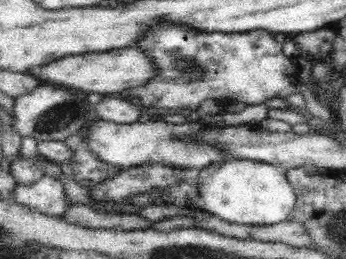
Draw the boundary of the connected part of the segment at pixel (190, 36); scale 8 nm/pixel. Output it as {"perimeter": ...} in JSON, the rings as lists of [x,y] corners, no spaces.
{"perimeter":[[[162,22],[158,23],[156,26],[152,26],[148,30],[148,35],[145,38],[140,40],[140,43],[135,43],[136,47],[145,48],[145,52],[149,52],[149,56],[152,56],[152,60],[156,61],[158,65],[157,75],[154,76],[152,79],[149,79],[148,82],[142,84],[140,87],[137,88],[126,88],[125,91],[119,92],[118,96],[122,99],[130,99],[130,92],[134,92],[134,95],[138,96],[138,102],[142,104],[142,106],[154,107],[154,108],[183,108],[185,110],[191,111],[198,111],[199,106],[205,100],[212,99],[219,103],[224,102],[225,100],[228,101],[237,101],[240,103],[244,103],[246,105],[258,104],[262,102],[266,102],[271,98],[284,98],[286,95],[292,94],[295,92],[296,84],[298,81],[297,74],[298,66],[295,59],[288,58],[284,56],[282,53],[281,44],[278,43],[274,37],[273,33],[268,31],[263,31],[260,29],[256,29],[253,31],[248,32],[203,32],[198,31],[196,28],[189,28],[189,27],[182,27],[182,24],[176,24],[172,22]]]}

